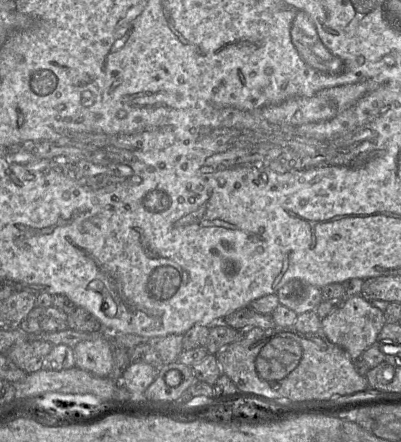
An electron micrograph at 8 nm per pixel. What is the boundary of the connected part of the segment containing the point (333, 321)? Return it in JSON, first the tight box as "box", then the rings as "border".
{"box":[320,294,385,361],"border":[[[358,294],[345,297],[340,309],[321,320],[320,329],[330,342],[346,350],[354,361],[361,357],[367,348],[376,343],[378,334],[385,323],[383,312]]]}

